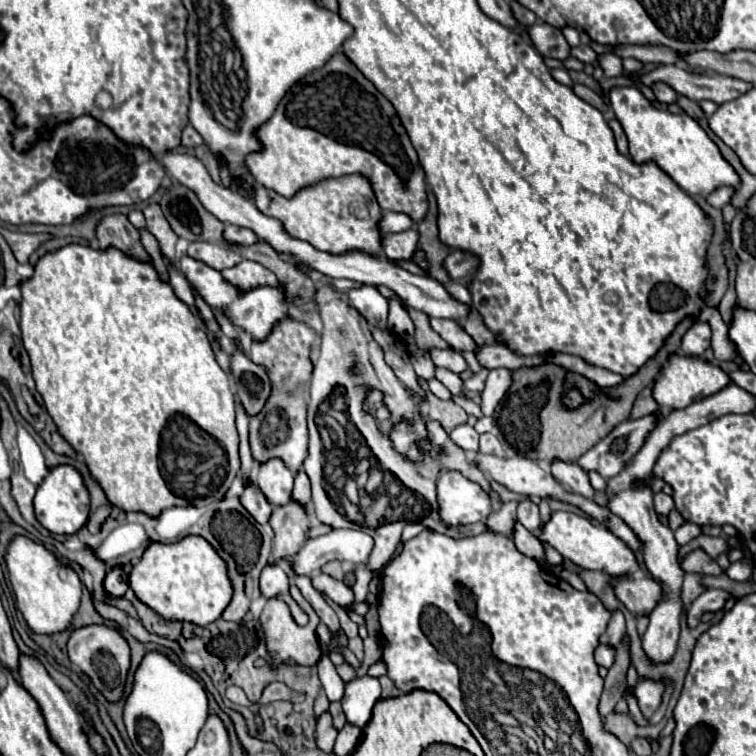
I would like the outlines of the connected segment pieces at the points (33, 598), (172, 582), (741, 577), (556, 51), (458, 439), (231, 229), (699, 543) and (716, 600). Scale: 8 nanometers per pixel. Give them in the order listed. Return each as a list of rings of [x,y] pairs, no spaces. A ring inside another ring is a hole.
[[[15,537],[9,543],[5,561],[15,593],[15,605],[23,613],[31,631],[39,635],[55,635],[65,631],[79,609],[81,581],[77,573],[71,567],[57,563],[57,559],[43,545],[27,537]]]
[[[189,535],[179,543],[171,545],[149,545],[141,561],[133,565],[127,583],[135,591],[135,597],[147,607],[151,607],[159,617],[169,621],[185,621],[201,627],[219,619],[233,595],[233,587],[227,577],[223,559],[203,537],[197,535]]]
[[[737,561],[725,569],[725,575],[733,581],[747,581],[751,577],[751,567],[743,567],[743,561]]]
[[[535,23],[529,29],[529,35],[537,47],[537,51],[543,57],[553,57],[553,59],[567,59],[569,57],[569,43],[565,41],[563,33],[559,29],[555,29],[553,25],[547,23]]]
[[[463,423],[463,425],[455,428],[450,433],[450,438],[465,451],[476,452],[477,449],[479,449],[479,435],[477,435],[477,431],[475,431],[471,425],[467,425],[467,423]]]
[[[225,225],[223,231],[223,241],[225,245],[253,245],[257,243],[255,233],[251,233],[251,229],[243,229],[239,225]]]
[[[699,535],[699,537],[695,537],[695,539],[689,543],[689,549],[685,547],[685,551],[697,549],[697,547],[705,549],[713,559],[717,559],[721,553],[729,553],[729,551],[731,551],[729,545],[727,545],[727,541],[725,541],[723,537],[707,537],[707,535]]]
[[[707,589],[689,607],[689,611],[687,611],[687,627],[697,627],[699,621],[701,621],[701,615],[705,611],[719,611],[725,605],[727,599],[729,599],[729,591],[725,591],[725,589]]]

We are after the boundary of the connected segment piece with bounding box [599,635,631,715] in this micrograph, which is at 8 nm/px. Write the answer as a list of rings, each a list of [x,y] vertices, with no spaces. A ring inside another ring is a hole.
[[[629,635],[623,637],[623,641],[617,645],[617,653],[615,653],[615,663],[609,669],[607,677],[605,677],[605,689],[601,695],[601,703],[599,703],[599,713],[601,715],[609,715],[617,701],[625,695],[625,679],[627,679],[627,669],[631,665],[631,657],[629,657]]]

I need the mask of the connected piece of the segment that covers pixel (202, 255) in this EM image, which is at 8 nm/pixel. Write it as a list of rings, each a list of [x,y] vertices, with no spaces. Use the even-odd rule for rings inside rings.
[[[207,241],[191,243],[187,255],[207,263],[209,267],[213,267],[217,271],[223,271],[227,267],[235,267],[239,261],[243,261],[243,257],[239,257],[239,253],[231,251],[229,247],[221,247],[217,243],[207,243]]]

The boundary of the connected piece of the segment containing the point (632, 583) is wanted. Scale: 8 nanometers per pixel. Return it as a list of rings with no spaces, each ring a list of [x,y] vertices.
[[[647,577],[639,579],[623,579],[611,581],[609,587],[613,589],[615,597],[633,613],[633,615],[649,615],[655,605],[663,599],[663,587]]]

